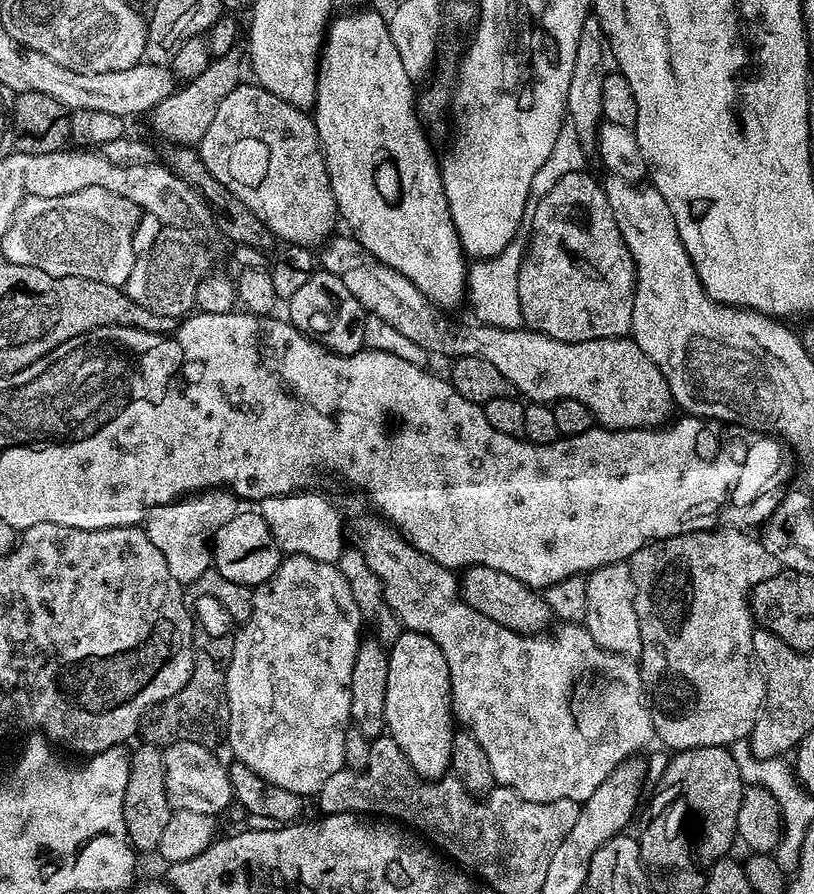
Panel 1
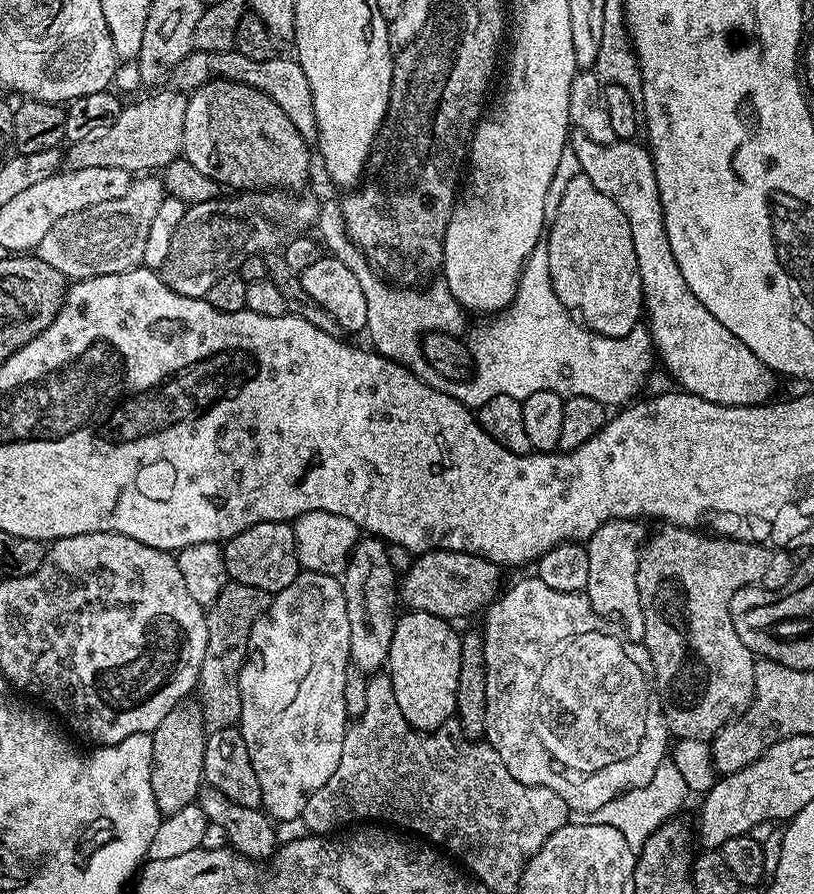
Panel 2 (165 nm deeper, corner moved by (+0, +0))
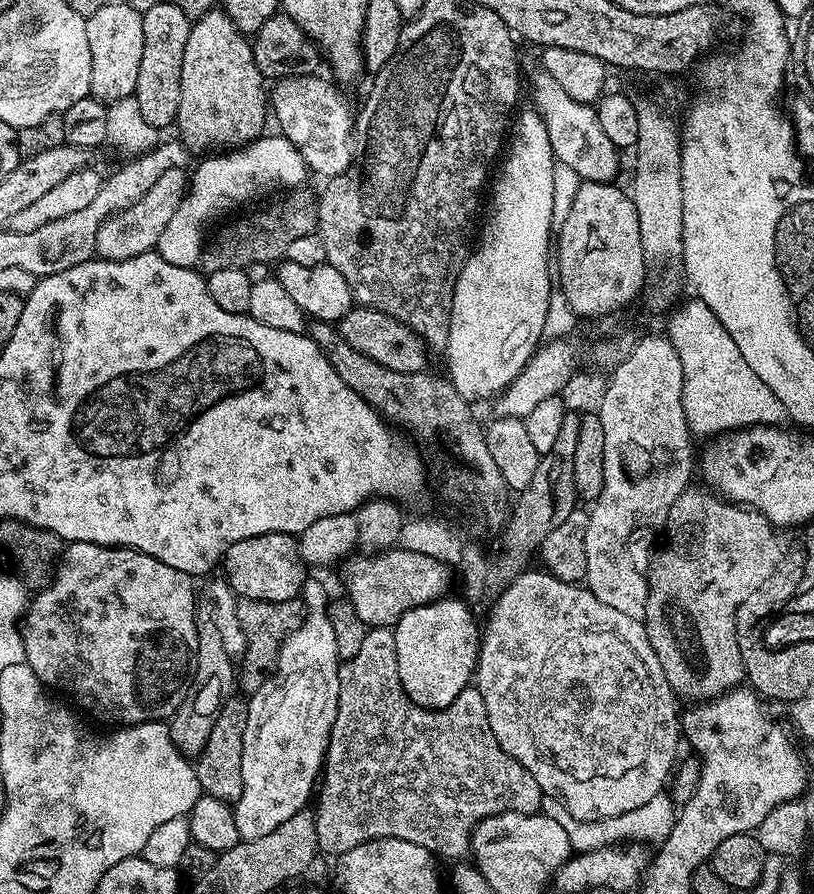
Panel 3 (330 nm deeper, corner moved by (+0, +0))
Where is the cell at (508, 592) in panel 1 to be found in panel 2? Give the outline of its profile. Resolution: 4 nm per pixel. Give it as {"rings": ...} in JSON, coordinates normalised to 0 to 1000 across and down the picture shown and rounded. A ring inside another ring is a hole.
{"rings":[[[533,615],[515,619],[507,626],[511,628],[502,633],[498,644],[495,641],[489,653],[489,667],[498,681],[543,689],[555,696],[559,689],[575,689],[579,685],[598,681],[617,661],[614,632],[591,622]]]}

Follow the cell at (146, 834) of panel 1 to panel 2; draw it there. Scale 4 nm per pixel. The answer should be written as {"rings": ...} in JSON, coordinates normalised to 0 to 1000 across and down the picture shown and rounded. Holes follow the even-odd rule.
{"rings":[[[231,781],[214,790],[199,808],[184,820],[187,824],[187,865],[184,866],[184,879],[189,884],[189,897],[194,897],[194,906],[198,914],[209,911],[219,911],[224,902],[233,902],[242,898],[251,877],[251,845],[253,843],[253,815],[251,801],[247,798],[244,786],[240,782]]]}

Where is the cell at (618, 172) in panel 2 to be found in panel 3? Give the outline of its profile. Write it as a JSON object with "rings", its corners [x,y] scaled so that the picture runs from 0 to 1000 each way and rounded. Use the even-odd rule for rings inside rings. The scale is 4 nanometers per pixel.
{"rings":[[[660,81],[654,89],[654,112],[658,115],[655,116],[657,124],[668,133],[671,150],[676,152],[678,173],[687,182],[700,186],[700,190],[705,190],[705,195],[710,195],[714,202],[729,201],[741,206],[756,202],[756,197],[762,192],[763,171],[741,148],[731,120],[705,114],[705,110],[700,110],[700,105],[695,105],[695,101],[690,101],[690,96],[686,96],[686,92],[681,92],[673,81]]]}

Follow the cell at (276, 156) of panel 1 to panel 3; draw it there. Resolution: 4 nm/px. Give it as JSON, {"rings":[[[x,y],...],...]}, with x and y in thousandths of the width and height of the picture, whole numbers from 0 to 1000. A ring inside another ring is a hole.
{"rings":[[[262,11],[244,19],[237,26],[236,32],[233,34],[233,43],[229,43],[229,56],[224,59],[224,110],[219,114],[219,128],[216,129],[214,140],[215,147],[221,147],[219,149],[220,155],[233,168],[241,169],[242,166],[246,170],[252,169],[251,171],[254,171],[257,168],[295,168],[319,155],[322,149],[326,147],[324,133],[328,130],[332,130],[332,112],[327,106],[327,87],[317,78],[317,74],[312,69],[308,44],[301,37],[295,36],[292,29],[287,29],[287,25],[283,25],[283,20],[274,11]]]}

